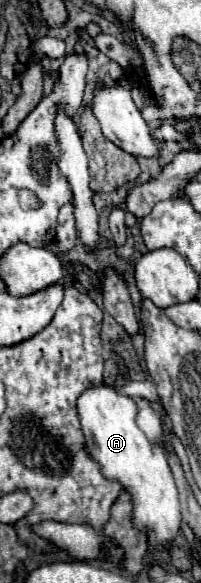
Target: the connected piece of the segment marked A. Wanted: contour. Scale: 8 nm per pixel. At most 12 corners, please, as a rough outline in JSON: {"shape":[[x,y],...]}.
{"shape":[[78,398],[86,450],[132,494],[132,522],[172,542],[182,524],[166,454],[136,426],[136,398]]}

